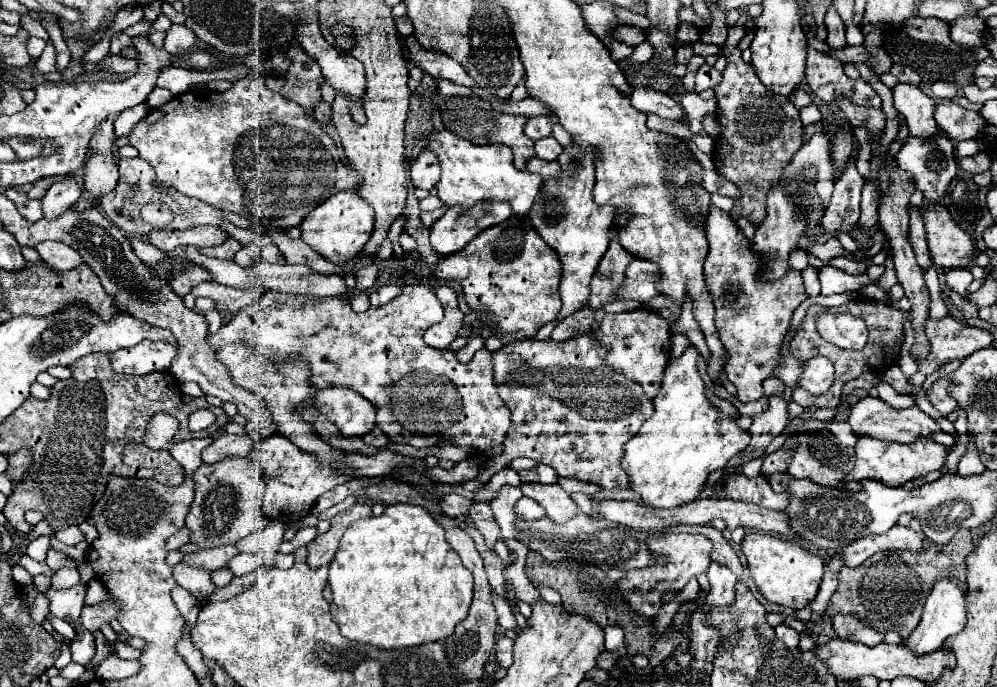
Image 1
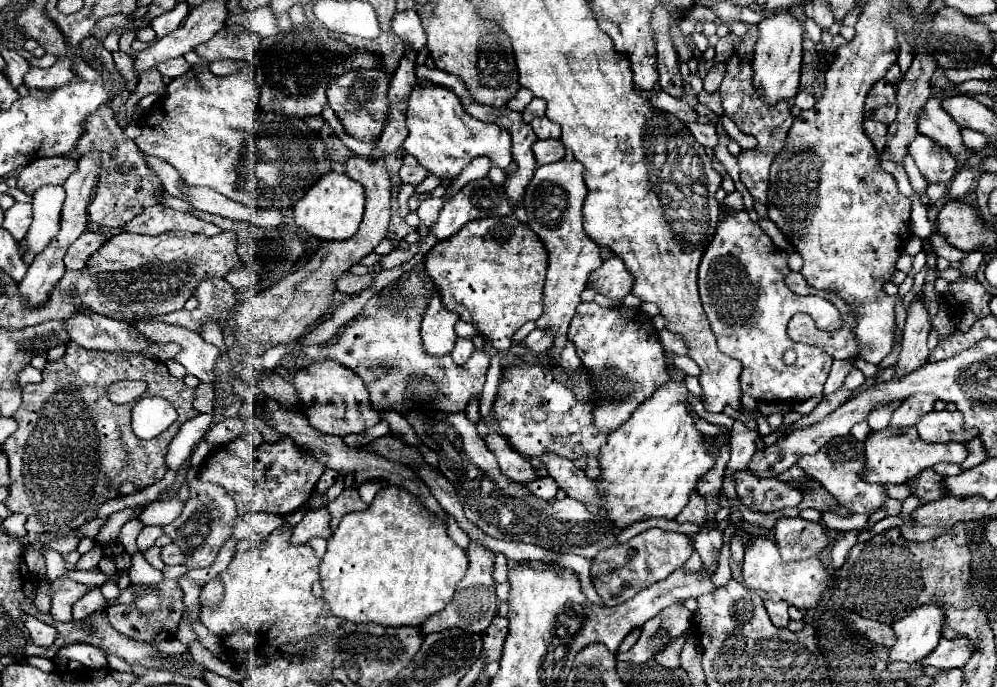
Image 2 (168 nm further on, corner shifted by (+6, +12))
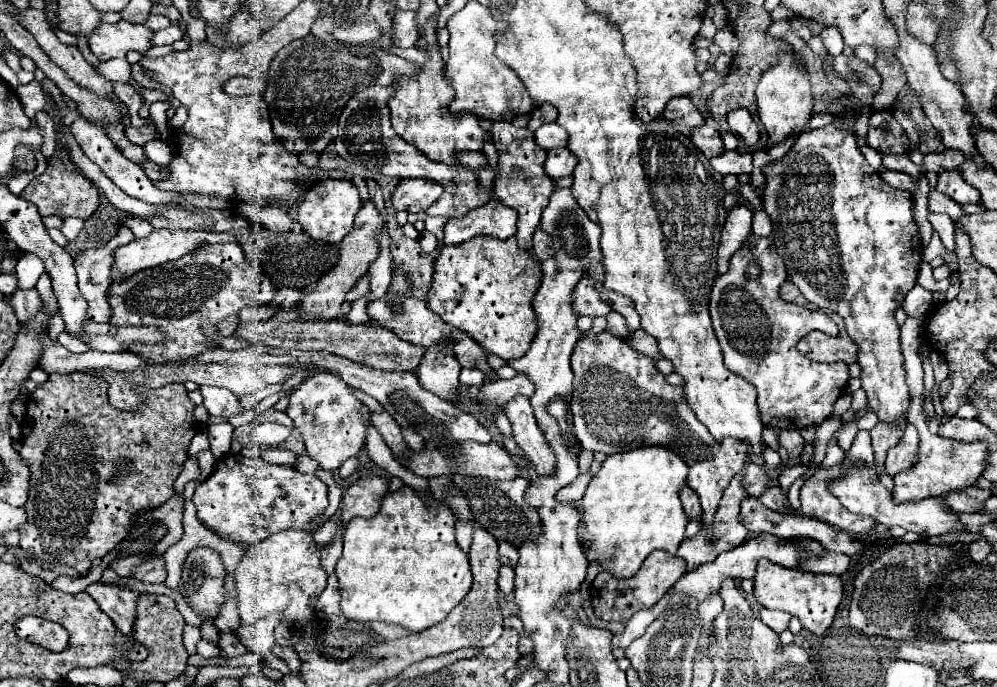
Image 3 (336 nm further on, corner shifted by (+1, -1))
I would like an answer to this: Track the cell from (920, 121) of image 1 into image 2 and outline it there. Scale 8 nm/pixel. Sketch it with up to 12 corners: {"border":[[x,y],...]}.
{"border":[[931,97],[917,115],[919,133],[949,149],[963,165],[961,129]]}

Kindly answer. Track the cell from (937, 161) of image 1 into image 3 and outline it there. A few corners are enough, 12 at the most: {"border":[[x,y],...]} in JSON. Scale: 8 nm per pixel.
{"border":[[960,170],[938,176],[938,192],[958,204],[980,204]]}

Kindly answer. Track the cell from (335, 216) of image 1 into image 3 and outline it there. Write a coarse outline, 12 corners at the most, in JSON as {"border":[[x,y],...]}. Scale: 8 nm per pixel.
{"border":[[322,180],[298,204],[302,230],[340,242],[362,208],[350,180]]}

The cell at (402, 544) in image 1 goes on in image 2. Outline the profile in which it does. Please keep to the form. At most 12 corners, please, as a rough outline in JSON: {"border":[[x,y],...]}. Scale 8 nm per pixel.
{"border":[[387,485],[341,519],[319,575],[335,617],[419,627],[469,559]]}

